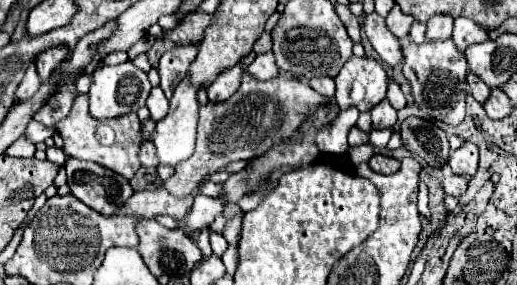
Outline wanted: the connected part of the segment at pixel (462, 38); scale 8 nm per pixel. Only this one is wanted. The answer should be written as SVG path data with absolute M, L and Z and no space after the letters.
M457 17L455 19L455 25L453 25L453 43L457 47L459 53L465 53L465 49L473 43L479 43L479 41L487 41L489 33L479 27L477 23L473 23L471 19L465 19L465 17Z

